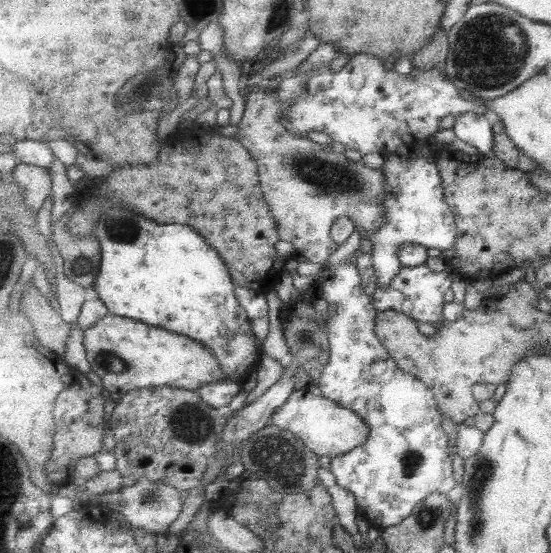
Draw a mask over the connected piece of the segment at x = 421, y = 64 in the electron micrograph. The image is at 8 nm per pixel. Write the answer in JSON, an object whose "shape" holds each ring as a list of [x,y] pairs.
{"shape":[[[439,30],[436,33],[435,40],[415,54],[415,60],[412,60],[414,70],[418,72],[427,71],[427,69],[446,71],[447,59],[449,52],[451,52],[449,40],[448,32]]]}

